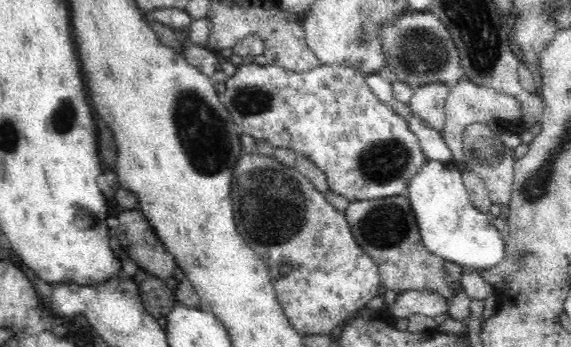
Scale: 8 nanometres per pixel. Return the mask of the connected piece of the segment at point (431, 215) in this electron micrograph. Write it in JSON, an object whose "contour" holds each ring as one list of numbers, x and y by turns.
{"contour":[[427,160,427,164,421,166,409,182,407,198,421,232,421,240,433,256,459,266,467,276,493,270,507,258,503,234,491,224,491,214,473,208,469,192,463,184,463,174,455,164]]}

